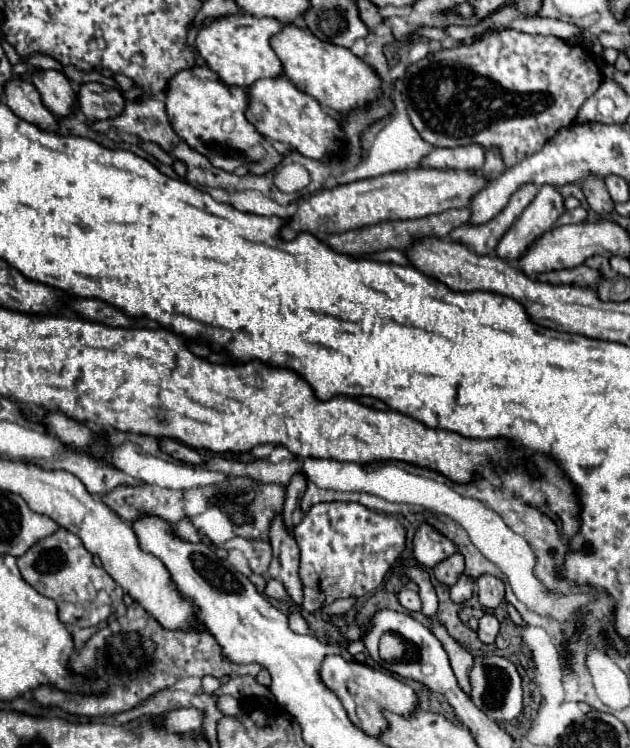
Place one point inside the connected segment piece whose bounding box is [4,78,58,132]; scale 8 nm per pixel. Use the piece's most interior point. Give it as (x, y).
(25, 101)

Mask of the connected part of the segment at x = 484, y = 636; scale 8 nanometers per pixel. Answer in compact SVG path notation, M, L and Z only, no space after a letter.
M484 614L480 618L480 628L478 628L478 636L484 644L494 644L496 636L498 636L498 630L500 630L500 622L496 620L496 616L492 614Z

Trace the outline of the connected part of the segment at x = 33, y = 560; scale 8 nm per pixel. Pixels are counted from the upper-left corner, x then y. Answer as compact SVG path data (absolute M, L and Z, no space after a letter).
M58 528L54 534L28 548L18 558L18 568L32 588L58 604L62 622L78 624L80 628L104 622L112 612L116 612L116 606L124 596L122 588L110 578L110 574L92 562L92 554L84 548L80 538L66 528Z

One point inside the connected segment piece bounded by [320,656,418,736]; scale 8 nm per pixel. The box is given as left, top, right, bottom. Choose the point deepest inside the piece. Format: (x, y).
(364, 691)

